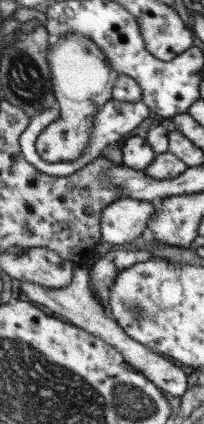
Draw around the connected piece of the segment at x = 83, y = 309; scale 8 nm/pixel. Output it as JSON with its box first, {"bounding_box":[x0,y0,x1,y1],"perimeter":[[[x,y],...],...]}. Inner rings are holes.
{"bounding_box":[18,268,188,398],"perimeter":[[[74,268],[72,282],[66,288],[62,288],[62,290],[50,290],[50,288],[34,284],[30,280],[18,280],[20,282],[18,284],[18,298],[28,300],[30,304],[36,304],[40,308],[48,308],[50,312],[54,312],[58,318],[70,322],[72,326],[78,326],[78,328],[82,328],[82,330],[98,336],[106,344],[114,346],[124,356],[124,360],[130,366],[134,366],[138,372],[142,372],[156,388],[160,388],[162,392],[166,392],[170,396],[180,396],[182,398],[184,392],[188,390],[186,388],[186,376],[182,374],[182,370],[178,366],[174,366],[172,362],[168,362],[164,356],[154,354],[152,350],[148,350],[140,342],[136,342],[130,336],[126,336],[126,332],[112,320],[112,316],[108,316],[108,312],[104,312],[104,308],[96,302],[94,294],[90,290],[90,284],[88,284],[88,274],[90,274],[88,268]]]}

